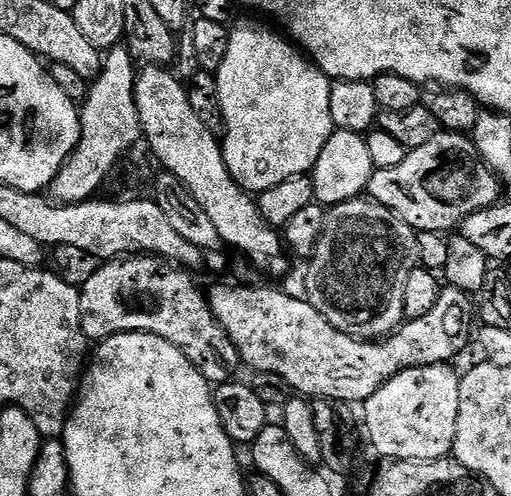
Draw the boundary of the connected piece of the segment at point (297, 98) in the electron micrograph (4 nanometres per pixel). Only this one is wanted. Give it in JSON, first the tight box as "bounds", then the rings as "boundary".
{"bounds":[217,24,335,194],"boundary":[[[242,24],[237,29],[231,31],[230,41],[228,42],[228,54],[224,54],[224,62],[218,68],[217,82],[219,90],[219,104],[222,107],[222,118],[225,124],[224,135],[221,137],[222,153],[224,154],[224,162],[228,166],[228,174],[232,174],[232,178],[238,183],[244,191],[251,194],[257,194],[268,190],[272,186],[280,186],[280,182],[285,182],[288,178],[296,178],[297,176],[305,176],[311,171],[316,162],[316,158],[320,158],[320,150],[324,150],[324,142],[328,142],[328,138],[335,132],[335,126],[332,122],[332,102],[330,101],[331,79],[325,76],[318,65],[311,62],[285,35],[273,32],[270,28],[261,28],[258,24]]]}

